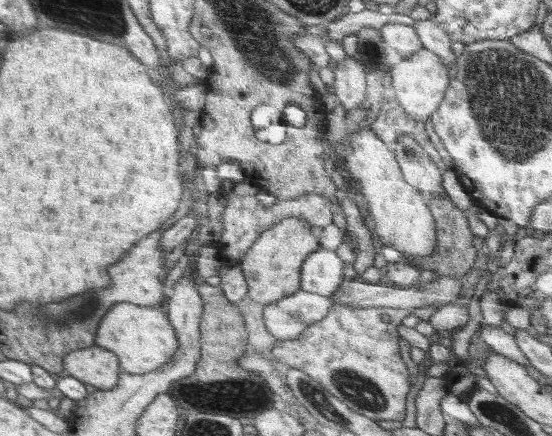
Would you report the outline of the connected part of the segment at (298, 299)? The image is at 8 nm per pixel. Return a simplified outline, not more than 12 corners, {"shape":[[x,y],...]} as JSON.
{"shape":[[300,290],[266,305],[276,339],[294,339],[323,320],[330,297]]}

